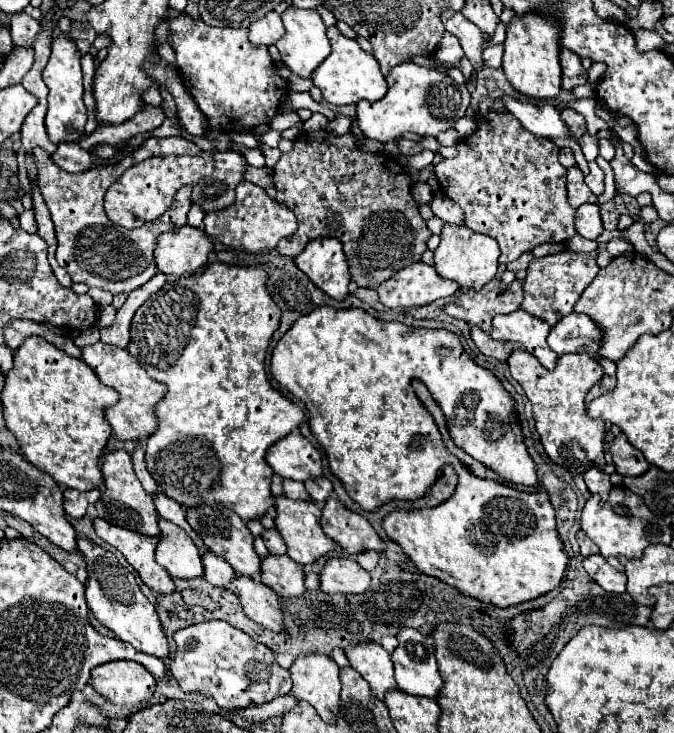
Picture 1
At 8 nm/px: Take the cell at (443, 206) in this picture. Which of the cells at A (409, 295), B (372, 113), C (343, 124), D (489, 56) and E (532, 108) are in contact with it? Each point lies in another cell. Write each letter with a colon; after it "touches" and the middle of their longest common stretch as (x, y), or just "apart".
A: apart
B: apart
C: apart
D: apart
E: apart

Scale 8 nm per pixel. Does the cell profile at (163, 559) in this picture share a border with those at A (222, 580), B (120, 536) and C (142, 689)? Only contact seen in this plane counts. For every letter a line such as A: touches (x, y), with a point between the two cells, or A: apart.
A: touches (202, 566)
B: touches (158, 563)
C: apart

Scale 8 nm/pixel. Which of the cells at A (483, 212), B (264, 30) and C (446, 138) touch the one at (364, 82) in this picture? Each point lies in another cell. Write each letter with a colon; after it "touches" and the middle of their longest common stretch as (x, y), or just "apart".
A: apart
B: apart
C: apart

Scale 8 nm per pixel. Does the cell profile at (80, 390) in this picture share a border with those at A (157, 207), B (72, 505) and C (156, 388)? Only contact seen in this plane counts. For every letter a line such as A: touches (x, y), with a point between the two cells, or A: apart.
A: apart
B: touches (80, 490)
C: touches (109, 387)

